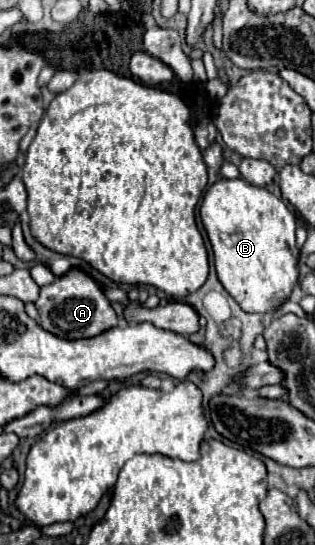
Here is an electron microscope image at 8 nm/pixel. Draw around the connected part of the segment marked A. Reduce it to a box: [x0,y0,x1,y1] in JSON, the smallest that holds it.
[36,269,116,339]

